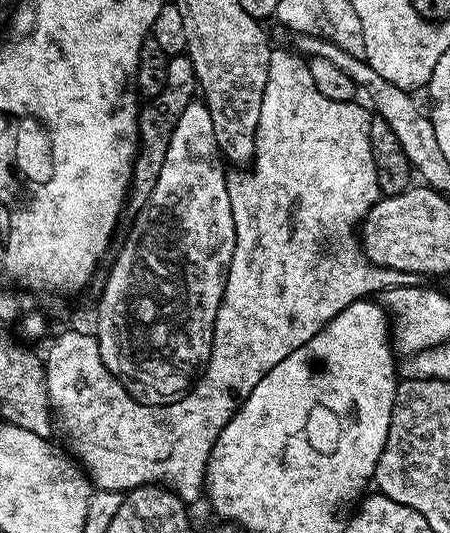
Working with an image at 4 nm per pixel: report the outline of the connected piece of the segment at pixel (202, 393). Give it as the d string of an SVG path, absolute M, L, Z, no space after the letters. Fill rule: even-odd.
M275 49L270 56L270 67L268 68L268 84L260 104L260 120L258 121L258 135L254 138L254 160L251 174L242 175L242 172L234 172L229 175L226 187L228 188L228 200L232 204L232 220L234 221L234 251L232 252L232 264L226 277L226 287L220 308L216 312L214 321L214 353L210 360L210 365L206 367L201 378L194 383L192 389L181 395L186 401L186 410L176 410L174 418L186 418L186 426L178 426L178 436L180 440L188 442L188 452L190 452L190 472L192 472L192 490L194 482L206 482L206 464L202 458L202 426L210 426L210 443L215 445L220 436L220 432L228 424L228 420L242 406L242 402L260 384L260 380L280 360L284 360L296 348L308 344L312 336L316 336L333 320L344 308L348 308L353 302L360 302L369 299L371 296L381 295L390 287L415 285L415 275L402 273L396 270L382 269L371 265L369 259L360 249L360 242L350 233L355 233L356 227L362 222L365 215L372 208L374 202L378 201L380 191L376 180L376 164L372 164L372 148L368 140L370 131L371 111L365 106L358 106L357 101L337 102L328 100L328 96L320 96L316 84L312 84L310 67L305 57L299 56L290 50ZM342 242L342 254L330 254L334 250L334 245Z

